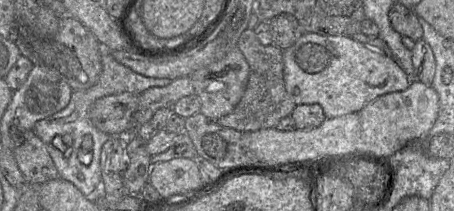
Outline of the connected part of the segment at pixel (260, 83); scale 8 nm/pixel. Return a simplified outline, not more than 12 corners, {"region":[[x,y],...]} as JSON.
{"region":[[253,29],[237,47],[250,69],[240,102],[212,121],[239,132],[274,128],[296,106],[283,50]]}

